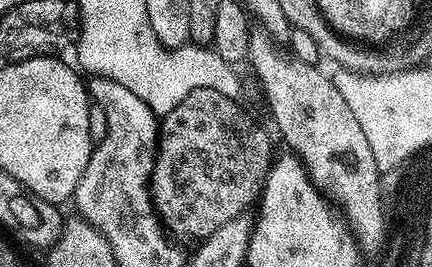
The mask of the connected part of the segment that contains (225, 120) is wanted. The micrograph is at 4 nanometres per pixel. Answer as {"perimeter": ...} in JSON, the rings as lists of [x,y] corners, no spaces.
{"perimeter":[[[194,89],[186,101],[174,105],[174,109],[159,120],[150,190],[152,208],[169,236],[180,241],[203,241],[210,237],[210,233],[222,229],[222,225],[228,221],[234,221],[234,217],[245,214],[249,210],[247,207],[259,200],[260,192],[264,189],[264,178],[274,162],[272,139],[240,105],[237,100],[214,89]]]}

